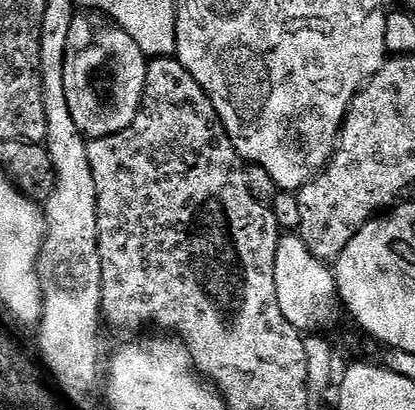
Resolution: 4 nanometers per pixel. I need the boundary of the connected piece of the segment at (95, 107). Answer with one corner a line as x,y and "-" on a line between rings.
76,16
73,20
73,28
69,28
69,48
65,48
65,96
69,100
69,112
73,112
73,120
77,124
77,128
88,139
104,138
110,134
121,132
125,128
129,128
129,124
133,124
133,120
143,103
143,93
147,83
147,63
149,61
148,55
144,54
143,49
137,44
137,40
133,40
133,36
129,36
129,32
122,30
118,24
111,23
110,26
109,23
98,22
95,18
98,17

